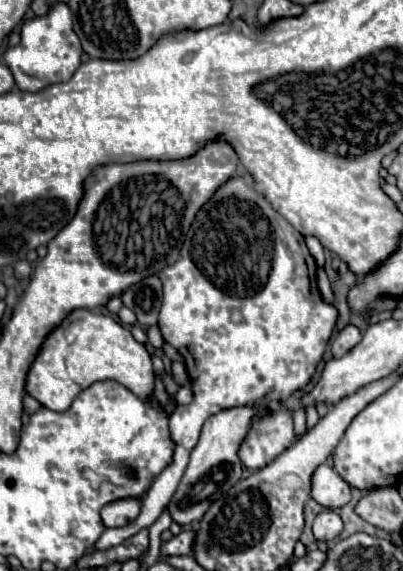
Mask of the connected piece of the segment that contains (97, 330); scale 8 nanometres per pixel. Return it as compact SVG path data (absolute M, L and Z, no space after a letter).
M73 310L57 330L49 332L49 338L41 344L33 366L29 368L25 392L39 400L45 408L63 412L71 406L75 396L97 380L113 378L129 388L139 398L153 396L153 364L149 352L139 344L133 334L115 322L111 316L91 310Z

